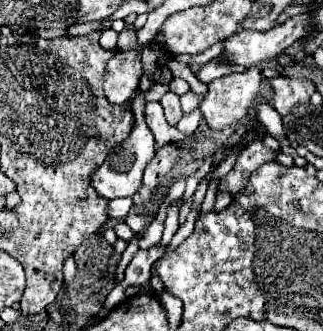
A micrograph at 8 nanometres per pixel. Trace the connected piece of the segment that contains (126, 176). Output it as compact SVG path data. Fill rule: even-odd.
M141 92L135 98L133 104L133 114L135 114L135 126L131 130L131 134L111 150L111 154L107 154L105 162L95 170L95 174L91 174L91 186L95 188L95 192L101 198L113 200L113 198L123 198L123 196L133 196L139 188L141 188L141 180L143 180L143 170L145 166L151 162L151 158L155 156L155 140L151 130L145 124L145 100L143 100L145 92Z

